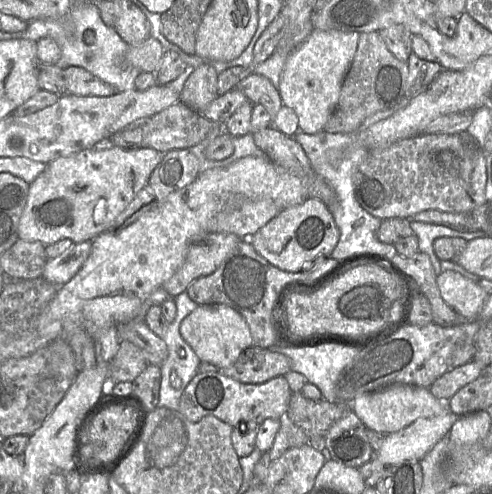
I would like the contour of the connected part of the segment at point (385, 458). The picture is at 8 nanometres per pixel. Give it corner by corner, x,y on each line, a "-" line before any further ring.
451,411
433,418
419,418
406,428
386,435
374,456
386,467
402,461
420,461
448,435
457,419

